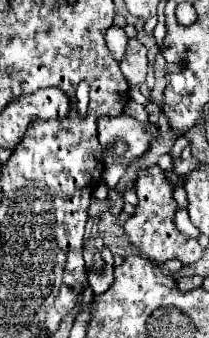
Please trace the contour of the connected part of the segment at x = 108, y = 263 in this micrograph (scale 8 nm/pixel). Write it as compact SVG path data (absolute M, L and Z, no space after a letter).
M106 247L103 248L101 254L105 261L103 272L88 272L88 283L95 295L106 292L113 282L113 255Z

